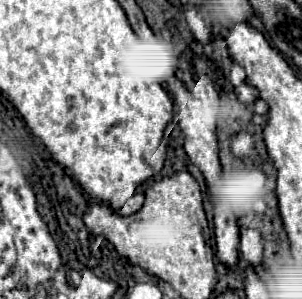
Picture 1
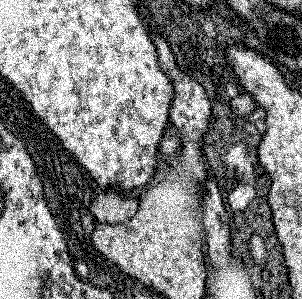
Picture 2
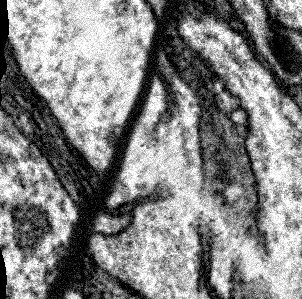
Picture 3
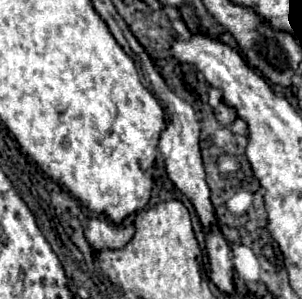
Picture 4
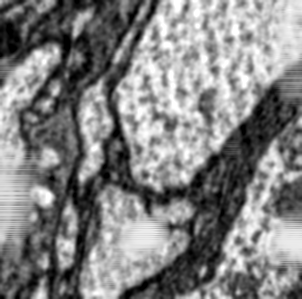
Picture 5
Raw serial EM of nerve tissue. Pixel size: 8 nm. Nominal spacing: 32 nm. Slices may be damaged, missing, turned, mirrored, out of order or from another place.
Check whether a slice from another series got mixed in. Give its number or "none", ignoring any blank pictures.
none

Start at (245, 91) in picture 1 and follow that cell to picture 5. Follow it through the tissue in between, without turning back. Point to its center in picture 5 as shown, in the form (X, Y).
(43, 105)

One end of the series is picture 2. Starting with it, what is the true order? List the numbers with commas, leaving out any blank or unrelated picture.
2, 5, 1, 4, 3

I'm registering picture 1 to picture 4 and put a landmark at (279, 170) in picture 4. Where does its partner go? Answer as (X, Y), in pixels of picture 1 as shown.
(294, 153)

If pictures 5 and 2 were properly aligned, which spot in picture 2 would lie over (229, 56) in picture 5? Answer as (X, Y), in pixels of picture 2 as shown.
(57, 54)

